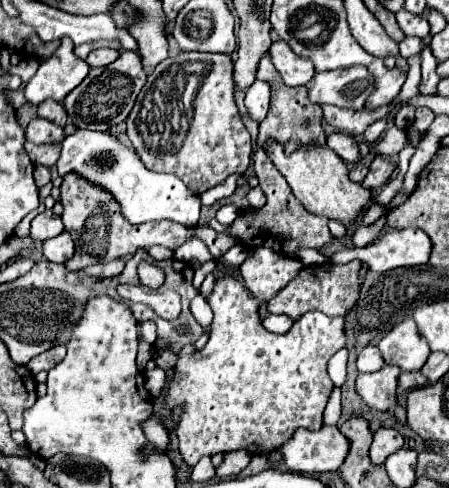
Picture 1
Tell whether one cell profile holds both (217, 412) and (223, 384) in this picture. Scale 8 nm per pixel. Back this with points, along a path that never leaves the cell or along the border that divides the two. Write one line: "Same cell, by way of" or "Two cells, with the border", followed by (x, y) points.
Same cell, by way of (216, 398)

